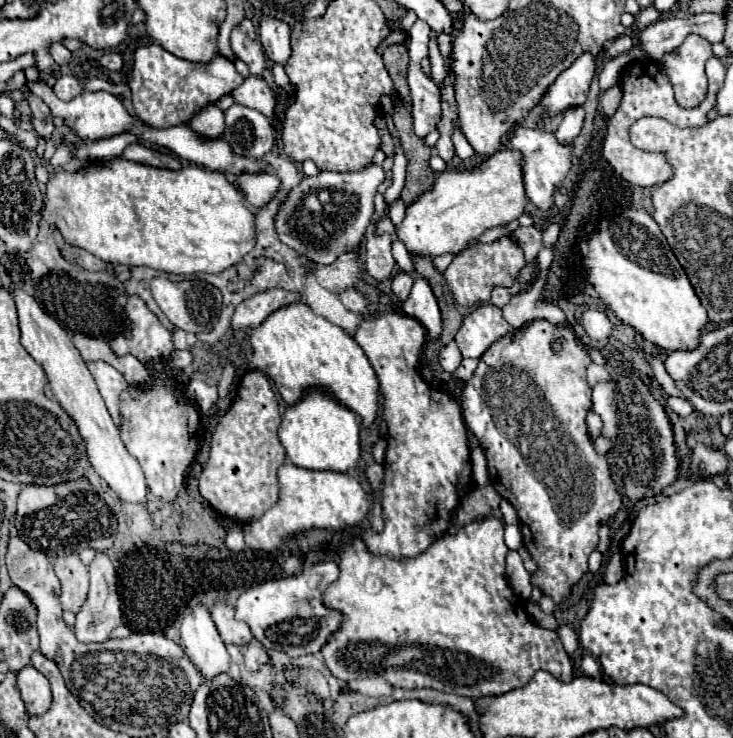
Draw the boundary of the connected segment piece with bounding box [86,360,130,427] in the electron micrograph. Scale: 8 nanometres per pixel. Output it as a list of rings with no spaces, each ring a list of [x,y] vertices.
[[[102,360],[86,362],[86,366],[90,368],[90,374],[94,376],[94,382],[98,384],[98,390],[100,390],[104,402],[106,402],[106,408],[115,425],[119,427],[125,420],[120,413],[118,394],[122,390],[128,390],[130,384],[126,382],[126,378],[116,368],[112,368],[110,364],[106,364]]]

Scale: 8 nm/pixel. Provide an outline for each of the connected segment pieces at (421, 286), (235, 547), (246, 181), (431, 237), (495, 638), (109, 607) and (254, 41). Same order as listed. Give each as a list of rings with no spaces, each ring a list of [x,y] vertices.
[[[418,276],[414,280],[412,292],[408,296],[408,300],[402,306],[404,314],[416,318],[428,332],[428,336],[438,338],[440,330],[442,330],[442,318],[440,318],[440,310],[438,310],[438,302],[434,300],[434,292],[430,292],[430,284],[426,284],[426,280],[422,280],[422,276]]]
[[[236,526],[234,528],[228,528],[226,530],[224,544],[232,552],[242,552],[244,550],[244,534],[242,534],[242,528],[236,528]]]
[[[258,172],[258,176],[236,176],[232,184],[254,208],[262,208],[278,190],[280,180],[272,172]]]
[[[504,148],[472,170],[442,172],[434,188],[406,208],[404,222],[396,228],[396,236],[412,254],[432,258],[444,252],[458,254],[470,240],[494,226],[518,220],[524,210],[526,190],[522,184],[522,160],[518,160],[518,152]]]
[[[484,518],[484,520],[476,520],[470,522],[466,526],[462,526],[458,532],[454,534],[446,534],[440,540],[436,540],[424,554],[420,554],[418,558],[412,560],[390,560],[384,556],[374,556],[368,552],[366,544],[358,538],[354,540],[338,558],[338,568],[340,568],[340,578],[330,584],[330,588],[324,592],[324,604],[330,608],[336,608],[344,614],[344,622],[340,626],[340,630],[332,636],[332,640],[322,648],[322,658],[328,666],[328,670],[344,680],[344,682],[352,682],[356,678],[366,678],[368,676],[384,676],[386,682],[390,682],[392,686],[400,686],[400,688],[436,688],[436,690],[444,690],[450,694],[458,694],[458,696],[468,696],[468,698],[482,698],[482,696],[502,696],[514,688],[522,688],[526,686],[532,676],[538,670],[546,670],[550,672],[554,678],[558,678],[560,682],[570,682],[572,680],[572,662],[560,642],[560,638],[556,636],[554,630],[544,630],[538,624],[534,624],[524,608],[524,600],[520,596],[516,596],[512,592],[512,588],[506,582],[504,576],[504,560],[506,560],[508,548],[504,544],[504,522],[498,518]]]
[[[98,554],[88,566],[88,574],[90,574],[90,592],[86,606],[76,614],[74,634],[80,642],[106,642],[110,638],[110,632],[122,622],[120,598],[116,590],[116,570],[106,554]]]
[[[246,18],[246,20],[242,20],[242,24],[238,24],[238,28],[234,28],[234,32],[230,34],[230,44],[232,44],[236,58],[244,60],[252,74],[262,76],[266,56],[262,52],[258,32],[256,32],[256,26],[252,20]]]

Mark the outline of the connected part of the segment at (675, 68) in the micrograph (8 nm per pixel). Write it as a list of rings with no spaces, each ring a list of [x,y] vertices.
[[[690,34],[678,46],[676,56],[672,52],[668,52],[660,60],[664,74],[668,74],[672,86],[674,86],[676,102],[682,108],[694,108],[704,100],[706,88],[708,88],[704,64],[712,56],[714,54],[710,50],[710,42]]]

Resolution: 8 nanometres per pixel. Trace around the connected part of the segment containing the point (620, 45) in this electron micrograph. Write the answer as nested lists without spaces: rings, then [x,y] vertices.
[[[620,36],[620,38],[616,38],[616,40],[614,40],[614,42],[610,42],[610,46],[604,50],[602,58],[598,60],[598,66],[600,66],[600,64],[604,64],[606,60],[612,60],[612,58],[616,58],[616,56],[620,56],[620,54],[630,52],[632,48],[634,48],[632,36]]]

